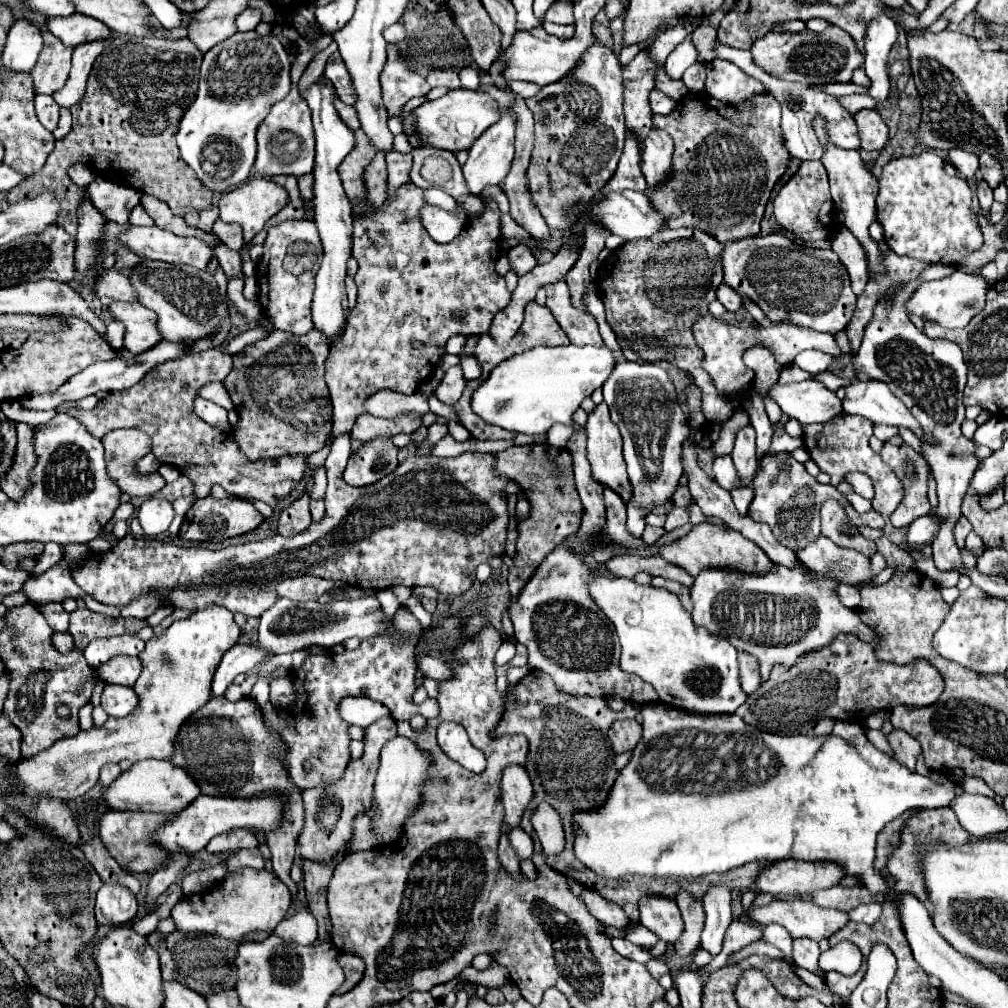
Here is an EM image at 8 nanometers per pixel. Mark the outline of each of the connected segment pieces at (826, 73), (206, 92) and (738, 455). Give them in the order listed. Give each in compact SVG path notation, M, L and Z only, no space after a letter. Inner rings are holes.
M830 26L824 32L768 32L758 38L752 48L752 60L764 72L774 78L790 82L808 82L808 84L828 84L828 82L850 82L852 72L862 66L860 52L856 50L854 40L848 32L838 26Z
M256 30L236 32L232 38L220 42L204 54L200 70L200 88L194 104L186 110L180 120L180 130L176 134L180 154L198 174L198 178L216 194L232 190L248 180L250 168L256 158L256 130L260 122L268 116L270 108L290 92L290 56L274 36L260 36Z
M748 424L738 430L736 444L734 444L734 466L738 470L738 488L746 488L752 484L756 474L756 430Z

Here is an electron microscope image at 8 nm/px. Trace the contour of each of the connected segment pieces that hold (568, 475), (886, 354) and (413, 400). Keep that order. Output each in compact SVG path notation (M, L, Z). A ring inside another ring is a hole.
M548 444L510 446L494 454L494 474L514 480L522 488L524 496L532 506L530 516L518 524L516 554L512 558L514 566L510 566L510 572L508 572L510 594L516 596L520 592L520 586L524 586L528 574L544 560L544 556L550 554L568 536L574 536L578 532L584 508L574 486L572 458L566 450L558 450ZM560 454L562 454L562 464L558 462Z
M928 265L916 282L906 282L900 286L894 284L898 290L892 296L888 296L890 290L886 290L874 308L872 320L866 326L862 346L854 356L854 370L856 378L860 380L870 378L886 382L892 394L898 396L908 412L920 422L924 434L920 448L938 486L936 512L944 514L944 518L952 516L958 520L964 486L968 486L978 466L978 458L974 456L976 442L960 432L960 424L964 422L962 390L966 386L966 364L958 344L950 340L928 338L908 320L906 314L906 302L922 282L944 278L955 270L956 266L952 265ZM928 438L932 438L932 442Z
M378 390L370 394L364 400L364 408L372 416L380 416L380 418L396 418L402 412L406 414L416 412L420 416L426 416L430 412L428 400L422 394L406 396L406 394L398 394L392 390Z

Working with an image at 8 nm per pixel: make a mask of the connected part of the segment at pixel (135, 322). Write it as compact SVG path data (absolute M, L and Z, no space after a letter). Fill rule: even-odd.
M112 302L108 312L116 322L126 326L124 350L130 354L142 354L162 340L160 334L156 334L156 314L152 314L152 310L144 310L138 302Z

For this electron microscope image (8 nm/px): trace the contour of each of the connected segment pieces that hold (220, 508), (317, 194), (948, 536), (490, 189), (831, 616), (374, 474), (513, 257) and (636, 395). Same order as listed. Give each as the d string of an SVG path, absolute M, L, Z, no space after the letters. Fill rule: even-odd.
M204 498L198 500L194 504L194 508L188 510L178 536L184 540L210 540L210 542L220 542L238 534L246 534L250 530L254 530L260 522L264 520L264 516L246 500L240 498L224 498L224 500L212 500L212 498Z
M312 84L312 88L304 94L304 100L308 102L308 106L312 110L312 122L314 122L314 130L316 130L312 208L314 208L314 222L316 222L316 228L318 228L318 234L322 240L322 248L324 248L322 266L316 274L312 318L316 320L316 328L322 330L328 340L332 340L344 328L344 322L348 316L344 278L346 278L346 264L352 258L352 212L350 212L350 200L344 192L344 186L340 184L338 166L346 158L348 150L352 150L354 138L352 138L350 128L336 114L334 90L324 88L320 84Z
M944 526L944 530L940 530L940 534L934 538L932 542L932 557L934 564L938 570L960 570L962 562L960 562L960 548L954 542L954 534L952 534L954 526Z
M486 186L484 192L482 192L482 196L488 198L488 200L494 200L494 202L498 204L500 212L508 212L508 198L506 198L506 194L500 190L500 186Z
M796 562L794 566L774 564L766 574L748 574L730 568L704 568L694 578L694 584L690 588L694 604L692 620L696 626L706 628L710 634L726 638L738 652L754 654L760 662L760 674L764 682L776 664L792 666L802 654L830 646L838 634L854 634L864 642L876 642L876 632L860 620L856 610L842 604L836 592L838 584L840 580L832 578L832 570L828 570L828 574L822 574L802 562Z
M378 436L350 456L344 480L350 486L368 486L396 470L398 464L398 446L392 444L392 436Z
M514 246L510 252L508 252L508 262L510 262L510 268L518 274L518 276L524 276L528 270L532 270L538 262L534 258L534 254L530 252L530 248L526 246Z
M594 284L588 286L582 300L584 300L586 310L592 316L596 316L600 324L600 334L616 358L616 366L610 378L604 382L602 390L604 390L604 402L610 408L612 420L618 424L624 438L624 460L628 464L628 476L632 484L632 500L628 502L626 526L630 534L640 536L646 526L646 516L672 500L672 494L682 476L680 446L684 438L690 434L690 426L686 422L684 412L680 410L676 402L676 390L668 374L656 364L648 364L648 362L640 364L640 362L630 362L624 358L620 344L616 340L616 334L612 332L612 328L608 326L604 318L604 304L600 302L600 296L596 294Z

